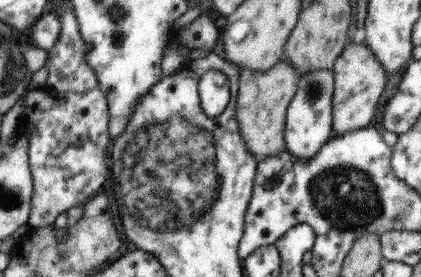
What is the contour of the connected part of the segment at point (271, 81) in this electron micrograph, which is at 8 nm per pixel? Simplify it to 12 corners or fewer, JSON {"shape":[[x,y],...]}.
{"shape":[[242,70],[236,122],[250,160],[286,150],[298,72]]}

